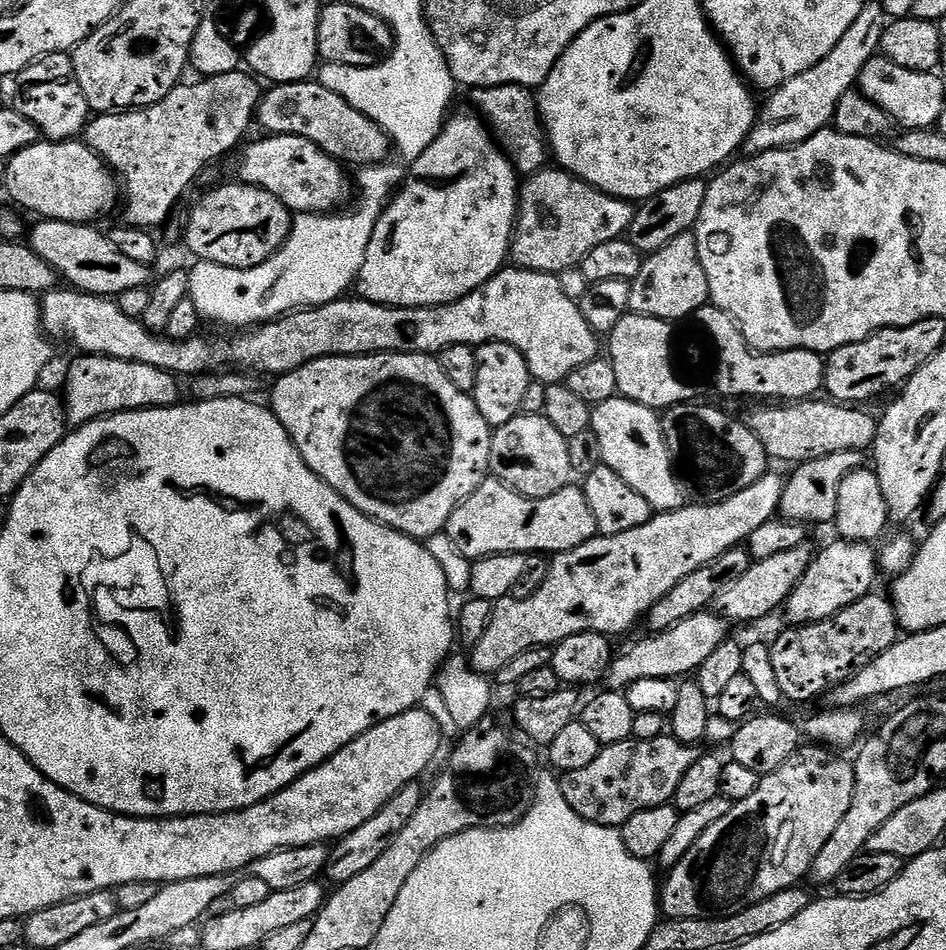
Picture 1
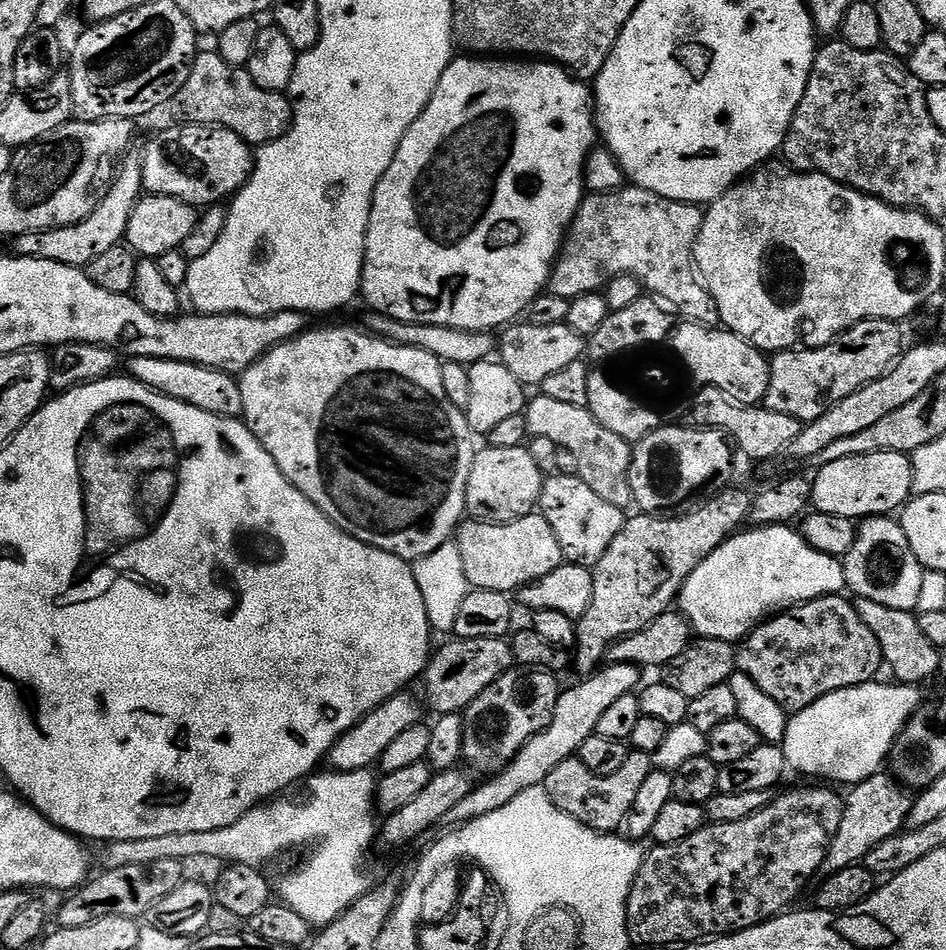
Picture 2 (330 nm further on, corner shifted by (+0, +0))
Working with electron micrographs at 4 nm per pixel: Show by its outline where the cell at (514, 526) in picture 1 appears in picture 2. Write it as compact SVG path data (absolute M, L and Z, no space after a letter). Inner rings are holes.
M539 514L507 522L468 518L456 529L454 542L458 546L458 554L462 554L462 566L466 569L469 585L482 590L512 594L565 563L562 546L558 546L558 538L554 538L550 522Z

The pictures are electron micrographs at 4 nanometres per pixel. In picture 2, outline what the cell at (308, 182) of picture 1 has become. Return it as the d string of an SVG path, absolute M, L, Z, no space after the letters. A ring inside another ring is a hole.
M181 124L160 132L140 156L144 192L169 196L193 206L211 206L236 195L248 181L254 163L253 149L238 134L225 128Z

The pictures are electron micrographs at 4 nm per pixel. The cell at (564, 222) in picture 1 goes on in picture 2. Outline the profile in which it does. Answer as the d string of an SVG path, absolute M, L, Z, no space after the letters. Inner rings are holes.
M625 186L616 192L585 195L576 211L576 217L568 227L564 243L560 246L560 254L552 266L547 291L553 292L558 298L572 301L587 292L600 292L618 275L632 275L640 281L645 293L655 294L665 305L671 306L677 313L680 311L685 321L719 325L718 306L704 287L692 258L692 248L696 245L704 213L705 209L699 204L667 200L650 190L635 186Z

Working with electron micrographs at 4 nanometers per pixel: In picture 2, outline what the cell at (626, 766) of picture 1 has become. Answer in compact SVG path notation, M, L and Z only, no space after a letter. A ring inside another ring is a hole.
M629 751L626 763L614 774L609 774L606 778L598 778L598 774L590 774L586 766L582 766L579 758L573 758L566 762L558 762L550 774L546 774L542 787L562 810L562 814L570 814L582 826L586 826L593 834L600 832L616 832L625 827L628 822L628 815L631 814L634 802L638 798L638 793L642 791L642 786L646 778L654 771L652 757L641 752Z

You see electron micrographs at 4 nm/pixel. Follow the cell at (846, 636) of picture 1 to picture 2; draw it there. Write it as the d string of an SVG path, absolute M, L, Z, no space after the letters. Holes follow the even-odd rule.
M844 594L820 596L805 604L797 604L787 612L773 615L759 624L753 632L739 641L736 649L738 671L752 679L789 714L806 710L806 706L818 702L818 698L826 694L873 683L877 679L876 671L884 664L882 646L878 646L878 638L874 638L870 626L862 622L855 603L851 599L848 601L846 597Z

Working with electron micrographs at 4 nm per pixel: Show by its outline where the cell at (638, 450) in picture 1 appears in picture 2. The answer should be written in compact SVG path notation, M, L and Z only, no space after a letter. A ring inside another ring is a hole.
M536 394L533 400L531 397L522 414L526 418L529 437L550 438L557 448L574 453L574 459L578 461L578 476L586 486L590 486L590 490L594 490L594 494L610 502L610 506L628 509L633 504L628 481L633 445L629 441L606 430L606 426L602 426L602 422L598 422L587 408L554 402L554 398L546 398L543 394Z

